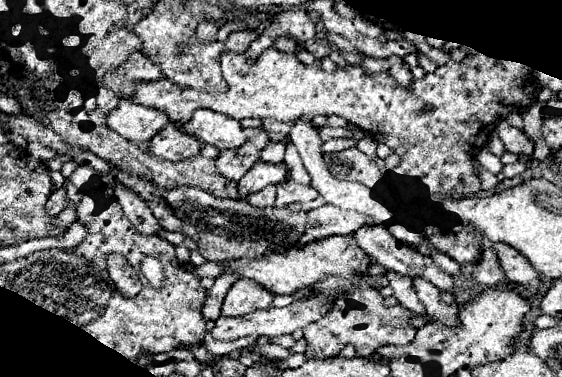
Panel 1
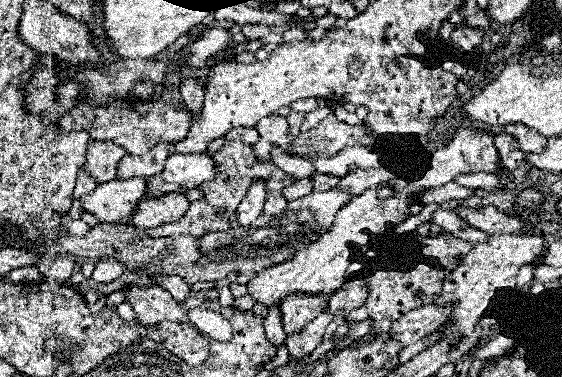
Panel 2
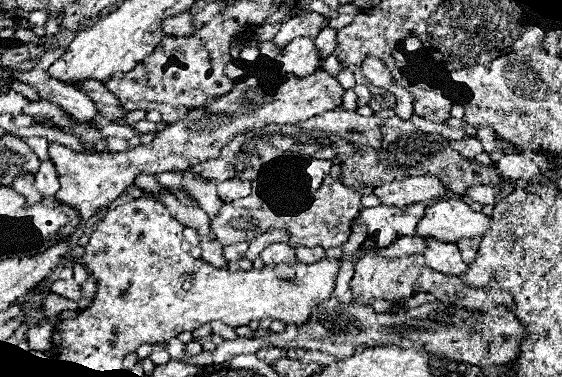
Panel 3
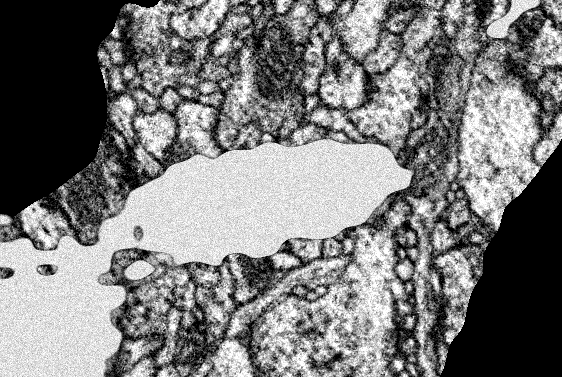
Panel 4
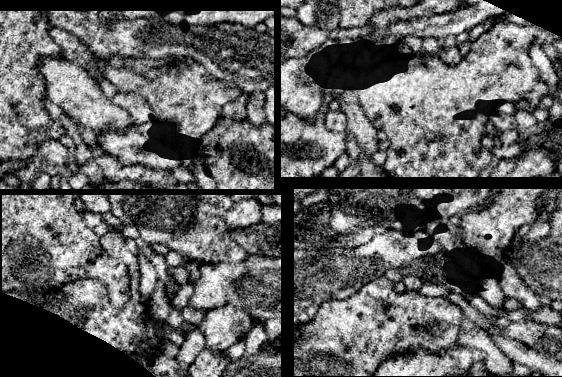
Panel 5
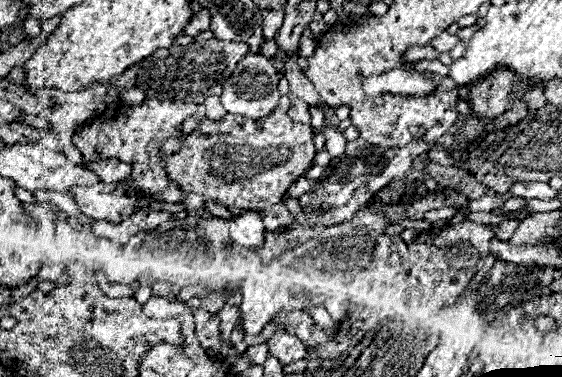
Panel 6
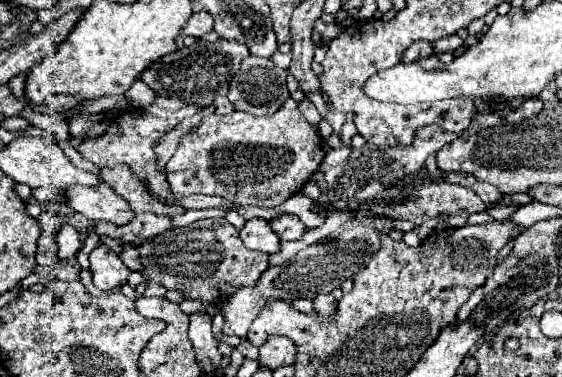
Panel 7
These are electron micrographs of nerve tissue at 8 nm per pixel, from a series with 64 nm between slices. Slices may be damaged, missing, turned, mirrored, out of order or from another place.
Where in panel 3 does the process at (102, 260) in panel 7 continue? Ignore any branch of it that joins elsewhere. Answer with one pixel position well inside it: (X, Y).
(468, 147)

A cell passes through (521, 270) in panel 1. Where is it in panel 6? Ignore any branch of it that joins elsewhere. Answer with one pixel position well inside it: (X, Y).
(536, 98)

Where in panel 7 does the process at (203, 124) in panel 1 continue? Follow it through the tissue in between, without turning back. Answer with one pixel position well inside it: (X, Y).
(100, 202)

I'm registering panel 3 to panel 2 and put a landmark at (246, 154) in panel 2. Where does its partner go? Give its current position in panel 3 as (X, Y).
(307, 230)

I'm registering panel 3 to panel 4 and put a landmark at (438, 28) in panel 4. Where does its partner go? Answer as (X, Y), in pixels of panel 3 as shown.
(476, 300)

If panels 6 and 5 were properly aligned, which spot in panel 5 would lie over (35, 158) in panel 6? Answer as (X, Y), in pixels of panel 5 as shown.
(71, 70)

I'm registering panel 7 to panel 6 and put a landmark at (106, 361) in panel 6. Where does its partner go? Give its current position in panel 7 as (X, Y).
(98, 360)

